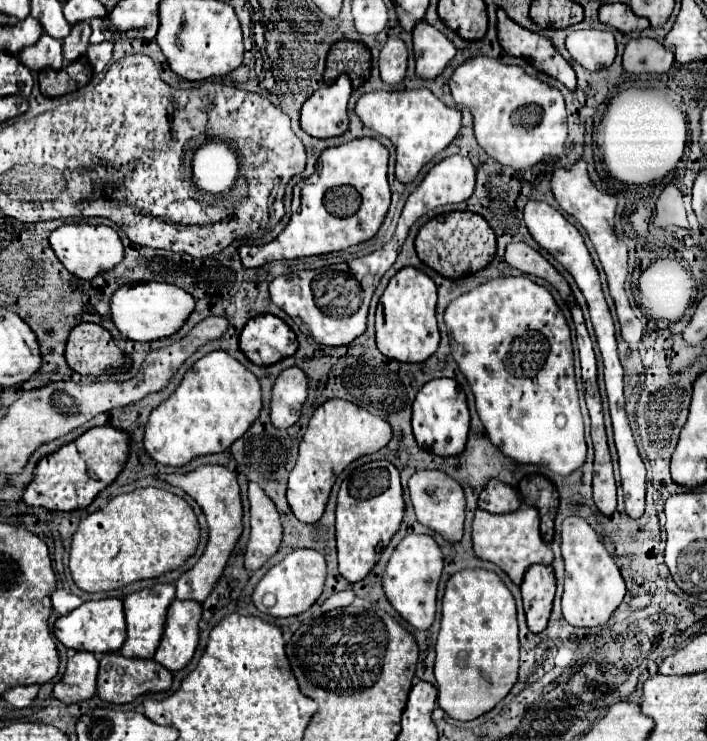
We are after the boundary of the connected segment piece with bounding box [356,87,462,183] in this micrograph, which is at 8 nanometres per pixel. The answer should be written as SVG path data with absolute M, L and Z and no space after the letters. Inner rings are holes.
M430 89L410 91L370 91L364 93L356 103L360 121L388 137L396 147L396 179L410 183L418 171L442 149L446 149L460 131L460 109L444 105Z

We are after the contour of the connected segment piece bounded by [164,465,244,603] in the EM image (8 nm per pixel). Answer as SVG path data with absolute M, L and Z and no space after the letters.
M204 465L192 473L186 473L186 475L166 475L164 481L174 485L174 487L180 487L184 493L188 493L202 507L206 521L208 521L210 539L208 539L208 547L206 547L204 555L194 565L194 569L184 573L176 583L176 597L178 599L182 599L182 601L194 599L198 603L204 603L206 597L212 593L214 585L218 583L218 579L222 577L224 567L234 551L234 545L240 539L242 529L244 529L238 481L236 481L236 475L222 465Z

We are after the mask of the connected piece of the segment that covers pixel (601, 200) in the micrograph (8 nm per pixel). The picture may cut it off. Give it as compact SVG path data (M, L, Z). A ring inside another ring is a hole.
M578 159L570 169L562 169L562 167L554 169L552 179L550 179L550 187L552 187L552 193L554 193L556 201L558 201L558 205L586 229L586 233L588 233L588 237L590 237L590 241L592 241L592 245L594 245L594 249L596 249L596 253L600 257L600 263L602 263L602 267L606 271L608 289L610 289L610 295L612 295L612 299L616 303L616 315L618 315L618 321L620 321L622 339L632 349L636 349L636 345L642 339L644 325L634 315L634 311L630 307L630 301L628 301L628 295L626 295L626 289L624 289L624 283L626 283L626 277L628 277L628 271L626 271L628 255L626 255L626 245L616 237L616 231L614 231L616 197L594 187L594 183L588 177L584 159Z

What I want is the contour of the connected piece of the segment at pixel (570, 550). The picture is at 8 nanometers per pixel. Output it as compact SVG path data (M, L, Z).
M568 517L562 523L562 557L566 563L566 581L562 595L564 619L574 627L604 625L626 595L626 585L618 565L598 539L596 531L582 517Z

